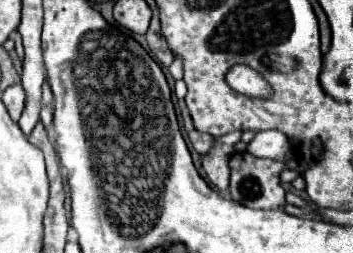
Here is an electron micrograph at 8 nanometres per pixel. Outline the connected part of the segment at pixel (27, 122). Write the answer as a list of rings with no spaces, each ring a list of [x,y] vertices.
[[[29,102],[25,106],[25,110],[23,110],[21,118],[19,118],[19,126],[21,126],[23,134],[29,134],[35,128],[35,124],[39,122],[39,110],[41,110],[41,106],[35,104],[35,102]]]

